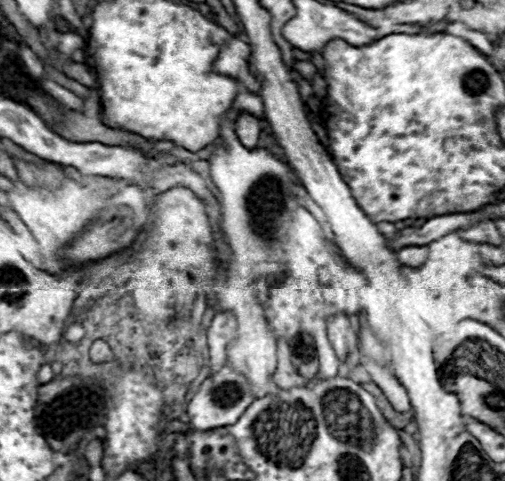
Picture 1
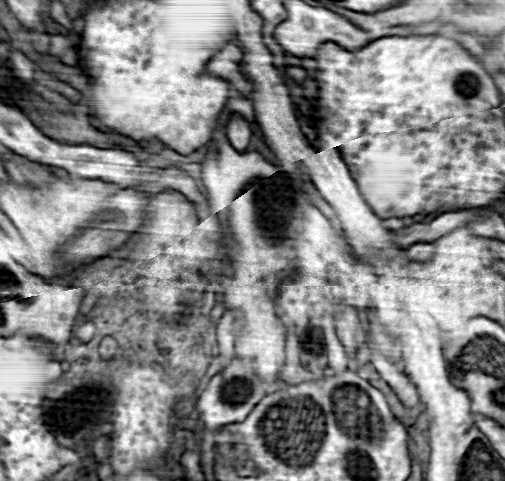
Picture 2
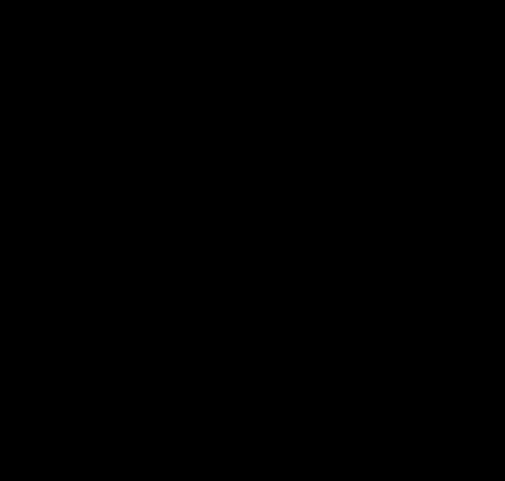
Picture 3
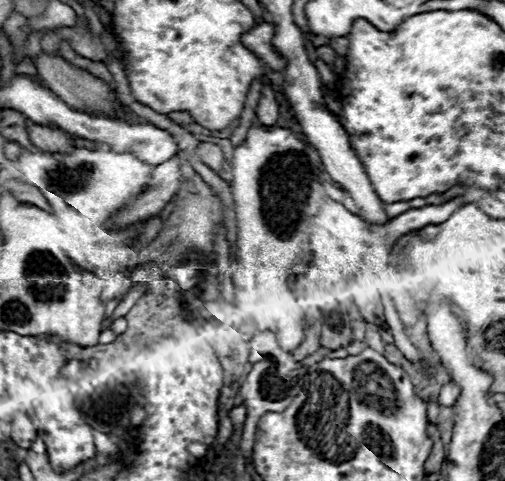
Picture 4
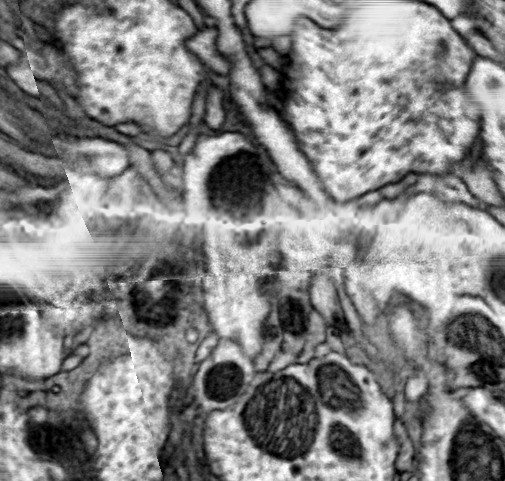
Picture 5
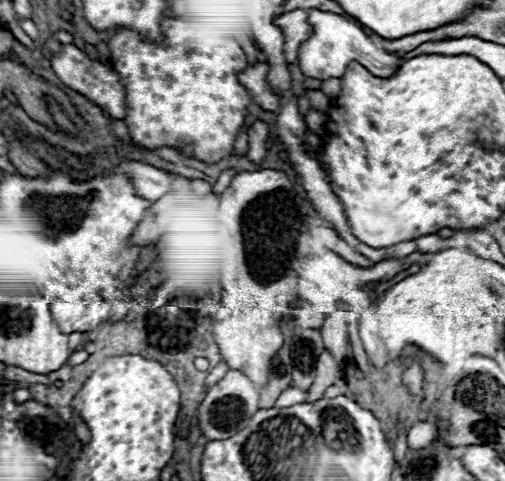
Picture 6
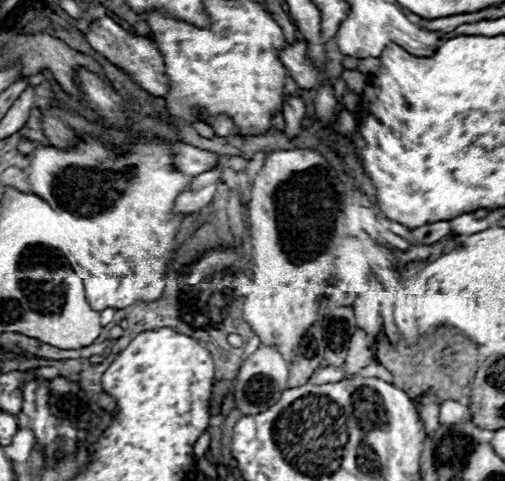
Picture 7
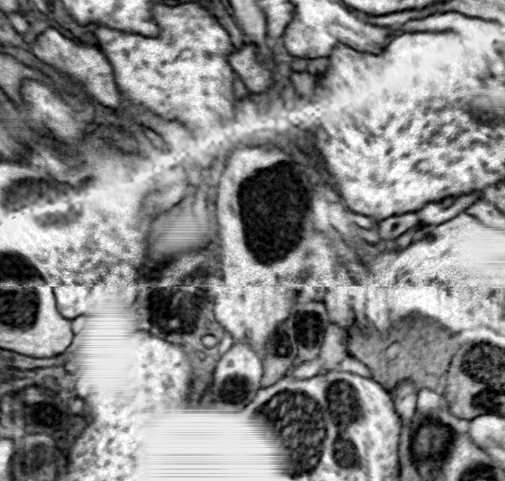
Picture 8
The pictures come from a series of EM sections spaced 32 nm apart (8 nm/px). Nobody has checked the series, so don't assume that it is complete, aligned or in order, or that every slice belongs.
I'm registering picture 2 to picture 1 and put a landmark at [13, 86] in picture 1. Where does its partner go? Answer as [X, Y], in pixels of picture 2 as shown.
[4, 89]

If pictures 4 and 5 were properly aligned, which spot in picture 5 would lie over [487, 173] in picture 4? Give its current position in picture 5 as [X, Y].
[438, 161]

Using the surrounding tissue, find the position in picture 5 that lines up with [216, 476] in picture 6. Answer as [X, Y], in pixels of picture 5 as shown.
[218, 445]

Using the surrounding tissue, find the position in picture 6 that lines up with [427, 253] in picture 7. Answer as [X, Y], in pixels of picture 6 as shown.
[394, 272]

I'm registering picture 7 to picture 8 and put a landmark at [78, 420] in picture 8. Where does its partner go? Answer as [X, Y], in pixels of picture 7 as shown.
[101, 413]

